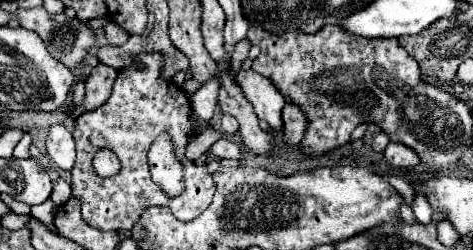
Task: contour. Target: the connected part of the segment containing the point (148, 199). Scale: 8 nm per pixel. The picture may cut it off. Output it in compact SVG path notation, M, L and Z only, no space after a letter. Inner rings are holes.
M143 54L141 62L149 62L149 68L125 68L119 70L119 76L113 86L111 98L91 112L83 112L77 118L77 128L73 132L76 142L76 160L71 170L71 190L73 198L79 200L83 220L99 230L131 230L141 212L149 206L169 206L175 216L183 222L197 218L209 204L215 192L211 176L205 168L193 166L185 158L185 144L193 136L191 128L191 104L181 88L173 82L159 76L163 58L159 54ZM133 130L141 130L141 136ZM159 134L173 136L175 154L183 162L183 182L185 190L179 198L169 198L149 176L147 152ZM100 148L113 150L121 160L121 172L113 178L99 178L91 165L92 158ZM75 192L79 196L75 196Z

